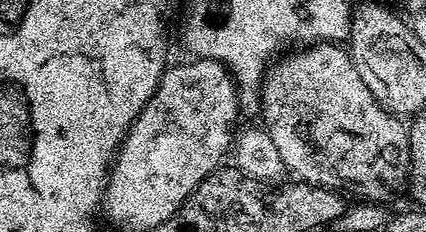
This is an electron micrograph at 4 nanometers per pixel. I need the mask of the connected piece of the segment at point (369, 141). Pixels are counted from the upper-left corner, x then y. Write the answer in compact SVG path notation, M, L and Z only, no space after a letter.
M315 43L290 52L279 56L267 68L260 86L260 114L266 120L264 128L276 151L280 151L280 159L284 159L287 170L307 185L355 193L363 202L386 203L401 189L403 192L410 176L407 126L401 125L398 122L401 120L391 115L374 98L372 91L368 91L368 83L360 79L360 71L356 71L349 52L338 43Z

